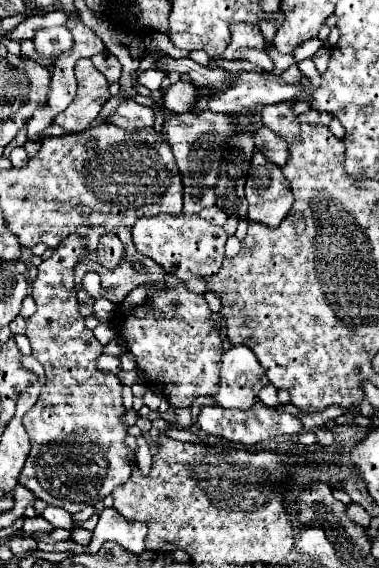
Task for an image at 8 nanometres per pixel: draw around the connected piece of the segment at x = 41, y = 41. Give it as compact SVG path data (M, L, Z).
M57 26L57 28L37 30L33 44L41 56L55 56L57 58L61 52L65 52L73 46L73 38L65 26Z

